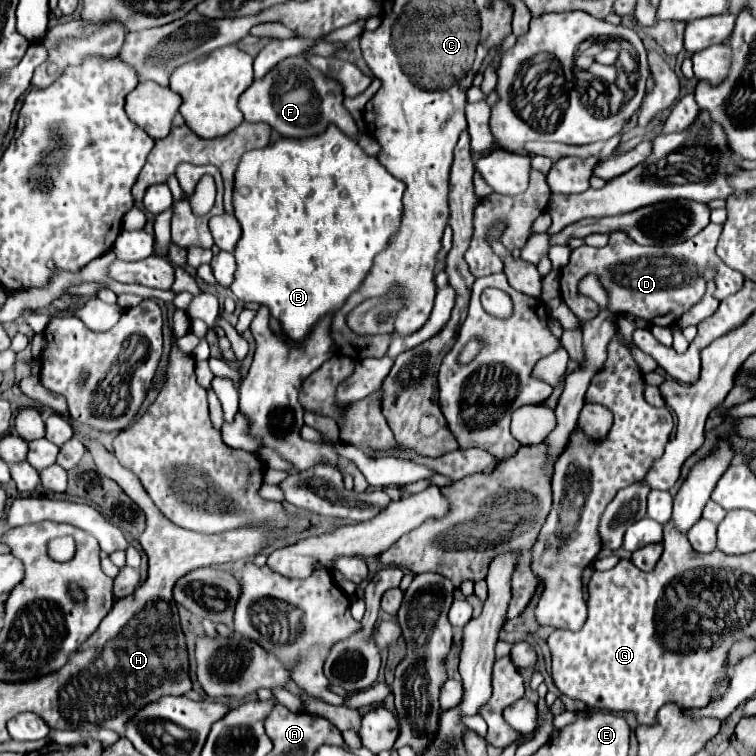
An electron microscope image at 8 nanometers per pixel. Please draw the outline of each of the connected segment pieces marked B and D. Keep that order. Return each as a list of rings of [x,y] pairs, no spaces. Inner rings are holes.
[[[328,127],[328,131],[324,135],[318,135],[316,139],[278,139],[274,145],[268,145],[260,151],[248,151],[248,155],[244,155],[244,159],[240,161],[240,167],[236,171],[236,183],[234,183],[234,215],[238,219],[238,223],[242,225],[242,237],[236,245],[234,257],[238,263],[238,271],[236,271],[236,279],[232,283],[232,293],[240,299],[240,301],[254,301],[260,305],[266,305],[270,309],[270,315],[276,317],[282,325],[282,331],[294,339],[294,341],[304,341],[310,331],[314,329],[314,325],[338,311],[346,299],[360,289],[362,281],[366,279],[368,271],[374,265],[374,257],[382,251],[388,249],[392,237],[398,233],[400,223],[402,223],[402,211],[404,211],[404,203],[402,203],[402,195],[404,195],[406,185],[396,179],[394,175],[388,173],[388,169],[384,165],[378,163],[376,157],[366,155],[356,141],[348,139],[338,127]]]
[[[710,223],[704,227],[696,237],[676,245],[676,247],[642,247],[636,241],[628,239],[628,235],[616,231],[610,235],[610,241],[606,247],[596,249],[582,245],[572,251],[570,263],[562,269],[560,275],[560,295],[564,303],[570,307],[570,311],[578,317],[580,325],[576,329],[564,329],[560,341],[562,347],[568,351],[570,359],[578,365],[584,363],[584,347],[582,347],[582,325],[596,317],[598,305],[584,295],[578,295],[578,281],[588,273],[598,273],[604,289],[608,291],[608,309],[612,313],[632,313],[640,319],[646,319],[652,325],[672,325],[680,319],[680,315],[696,305],[702,295],[706,293],[706,283],[702,279],[704,267],[716,267],[716,291],[714,297],[720,301],[732,293],[736,293],[744,277],[730,269],[718,255],[716,255],[716,243],[720,239],[722,225]],[[622,301],[622,305],[620,305]]]

